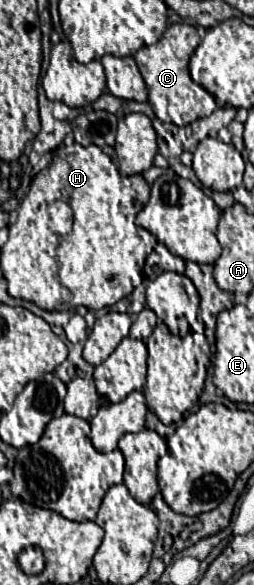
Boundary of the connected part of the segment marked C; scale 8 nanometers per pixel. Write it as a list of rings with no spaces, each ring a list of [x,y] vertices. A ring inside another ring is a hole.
[[[171,24],[163,32],[157,44],[137,50],[137,54],[133,56],[147,84],[148,102],[153,106],[153,112],[157,114],[157,118],[163,122],[185,126],[199,118],[209,116],[217,109],[213,96],[189,76],[189,58],[195,52],[197,44],[199,44],[199,34],[195,26]],[[163,100],[165,100],[165,106],[163,106]]]

